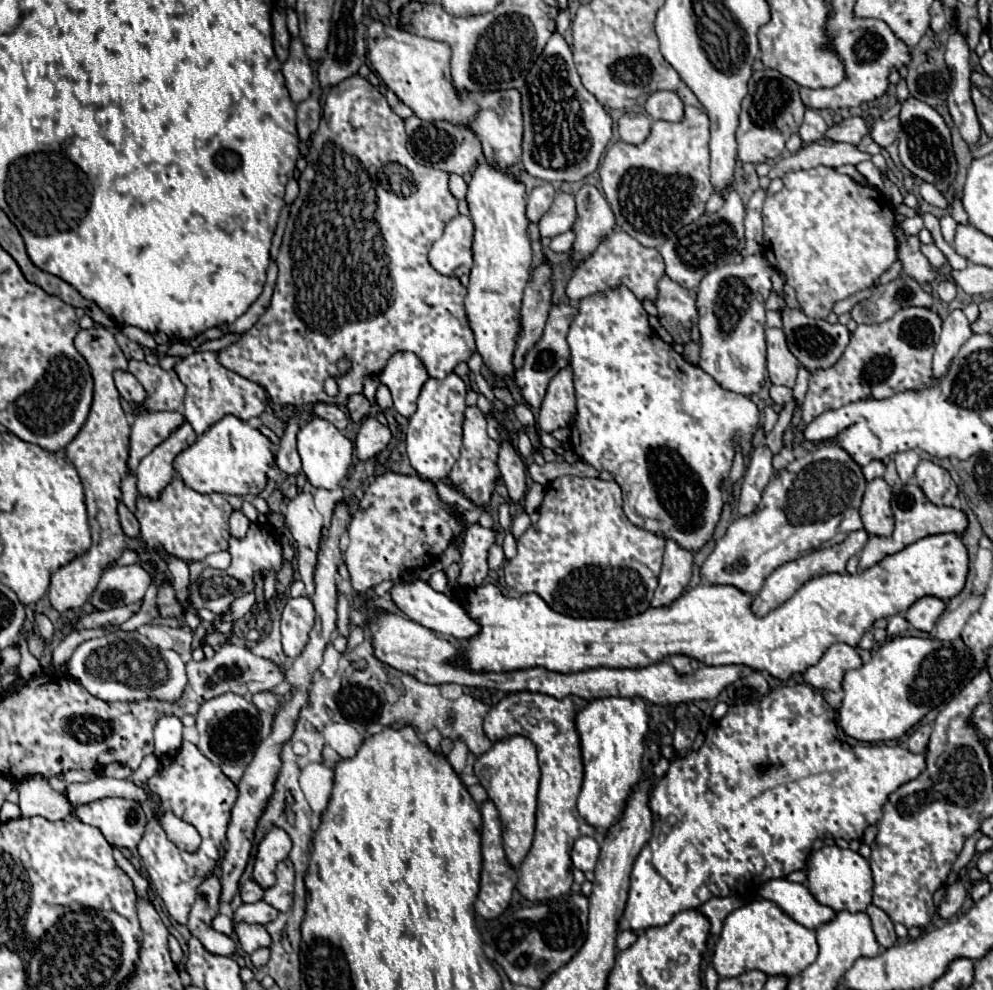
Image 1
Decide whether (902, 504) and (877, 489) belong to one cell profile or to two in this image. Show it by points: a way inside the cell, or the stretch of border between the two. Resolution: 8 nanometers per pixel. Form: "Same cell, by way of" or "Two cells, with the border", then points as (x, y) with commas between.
Two cells, with the border (870, 536), (879, 536), (887, 538), (893, 534), (895, 518), (892, 512), (892, 507), (890, 506), (890, 500), (892, 499), (893, 489)

